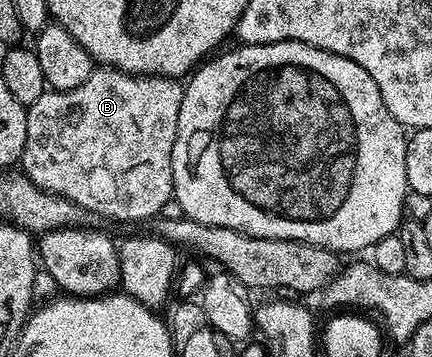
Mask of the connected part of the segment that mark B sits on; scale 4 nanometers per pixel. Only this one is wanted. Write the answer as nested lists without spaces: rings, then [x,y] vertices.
[[[104,66],[94,67],[91,78],[87,78],[87,82],[83,82],[83,86],[75,86],[75,90],[67,90],[66,92],[54,92],[52,90],[46,90],[39,98],[35,98],[33,104],[28,105],[27,108],[27,146],[23,146],[23,154],[19,161],[20,171],[32,182],[35,186],[39,186],[41,191],[50,192],[52,196],[62,196],[64,200],[70,200],[72,204],[78,204],[81,208],[84,208],[86,213],[92,214],[93,212],[97,216],[106,216],[109,220],[149,220],[160,217],[163,206],[169,200],[173,199],[173,171],[171,170],[171,154],[173,153],[173,147],[175,146],[175,134],[177,133],[177,127],[179,126],[179,106],[183,106],[183,94],[185,89],[180,79],[172,76],[133,76],[129,72],[120,72],[117,68],[107,68]]]

